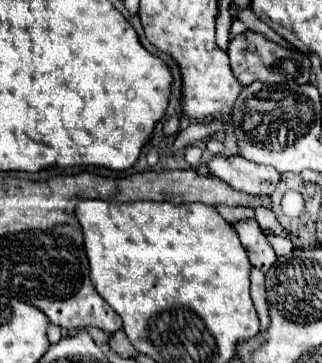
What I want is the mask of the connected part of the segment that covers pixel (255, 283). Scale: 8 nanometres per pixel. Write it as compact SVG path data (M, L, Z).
M252 268L252 302L256 306L258 318L260 318L260 332L264 332L270 324L268 316L268 298L266 298L266 286L264 286L264 274L258 268Z

